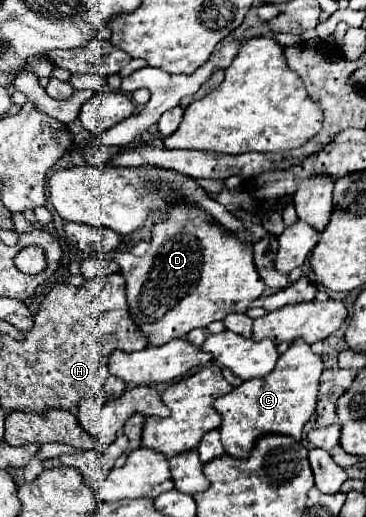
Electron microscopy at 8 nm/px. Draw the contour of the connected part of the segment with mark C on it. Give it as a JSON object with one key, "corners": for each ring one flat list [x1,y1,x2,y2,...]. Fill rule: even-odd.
{"corners":[[295,340,291,348,279,356,277,366,271,374,261,380,247,380,241,386,233,388,233,392,229,392,227,396,215,400,215,408,223,418,219,432,227,454,243,460,253,450,257,438,267,434,283,434,299,442,305,422,315,414,321,370,321,356,313,354,311,346,305,340]]}

